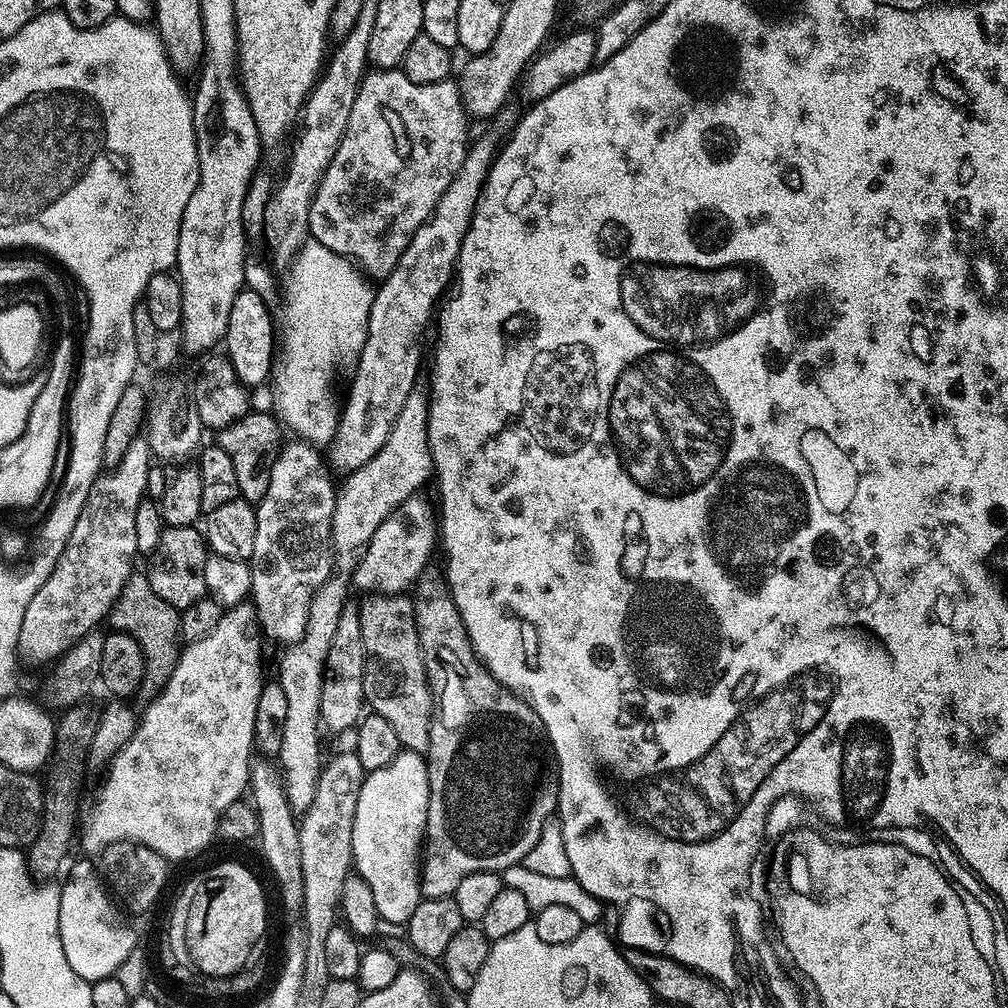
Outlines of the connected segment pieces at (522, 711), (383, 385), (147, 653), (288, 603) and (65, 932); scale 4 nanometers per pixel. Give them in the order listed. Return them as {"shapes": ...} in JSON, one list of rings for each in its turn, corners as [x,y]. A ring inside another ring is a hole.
{"shapes":[[[[428,566],[424,572],[416,579],[414,585],[414,603],[416,606],[416,629],[420,639],[420,649],[424,659],[424,669],[428,675],[428,686],[432,691],[434,701],[434,711],[432,713],[432,725],[430,726],[430,738],[426,759],[428,762],[428,789],[430,798],[428,799],[428,827],[426,829],[426,839],[422,845],[422,867],[420,869],[420,891],[427,898],[442,898],[452,896],[458,890],[458,882],[462,878],[467,878],[470,874],[479,872],[498,872],[521,863],[524,856],[534,849],[543,827],[548,819],[555,817],[558,812],[560,802],[560,773],[556,763],[552,746],[548,742],[548,732],[544,728],[542,718],[532,709],[531,703],[521,693],[513,691],[505,684],[500,684],[490,674],[490,670],[476,656],[472,649],[472,643],[468,637],[466,626],[458,614],[458,606],[454,606],[452,591],[448,588],[448,581],[445,573],[440,572],[434,566]]],[[[492,132],[486,133],[477,144],[475,141],[469,147],[458,174],[454,174],[454,182],[450,182],[450,186],[446,186],[446,194],[438,198],[438,206],[433,210],[432,217],[416,231],[414,238],[410,238],[410,246],[406,246],[402,258],[398,258],[398,266],[394,266],[392,273],[379,281],[380,288],[378,284],[370,306],[368,337],[360,351],[359,360],[354,364],[356,373],[353,374],[352,385],[348,388],[348,401],[343,401],[336,433],[332,443],[326,448],[326,460],[332,472],[334,470],[340,472],[339,474],[347,474],[358,470],[358,466],[366,466],[366,462],[370,462],[370,458],[374,458],[374,454],[382,450],[382,442],[390,438],[394,418],[398,418],[406,398],[410,398],[410,390],[417,387],[416,375],[420,372],[420,347],[424,344],[424,331],[432,320],[436,299],[443,294],[448,283],[453,283],[462,242],[472,227],[474,210],[478,206],[478,198],[482,194],[497,151],[498,140],[496,144],[496,136]]],[[[136,572],[128,577],[122,594],[116,599],[115,606],[109,612],[108,622],[113,629],[130,633],[138,642],[144,655],[144,677],[140,683],[139,695],[155,697],[174,674],[174,666],[180,660],[182,651],[181,613],[168,602],[155,594],[145,573]]],[[[300,440],[283,445],[270,474],[266,494],[256,505],[254,554],[249,560],[252,567],[252,605],[256,610],[261,631],[267,639],[289,644],[305,632],[306,618],[313,594],[320,588],[332,570],[330,543],[332,534],[336,486],[326,476],[323,457],[313,445]]],[[[80,860],[70,868],[67,869],[68,877],[60,884],[58,930],[62,950],[66,950],[66,962],[70,962],[74,974],[95,982],[116,975],[126,956],[138,947],[137,931],[128,920],[124,921],[125,913],[114,903],[93,861],[91,864],[88,860]]]]}

